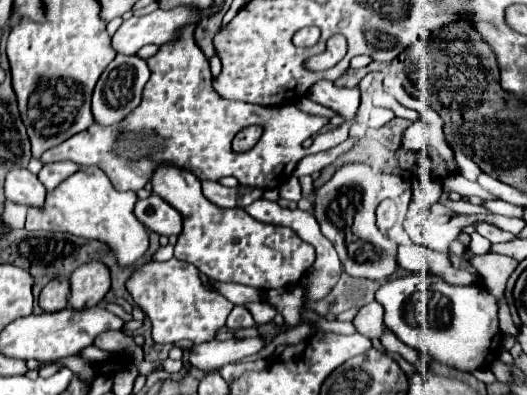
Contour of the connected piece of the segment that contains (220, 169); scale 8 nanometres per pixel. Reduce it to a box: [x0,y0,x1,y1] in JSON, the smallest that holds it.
[41,26,359,192]

